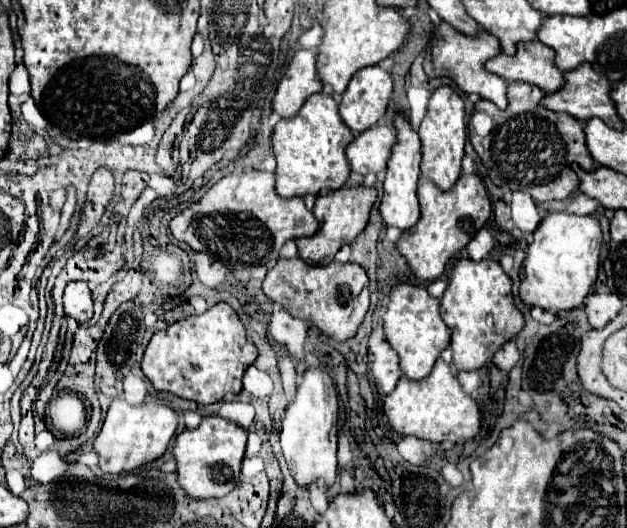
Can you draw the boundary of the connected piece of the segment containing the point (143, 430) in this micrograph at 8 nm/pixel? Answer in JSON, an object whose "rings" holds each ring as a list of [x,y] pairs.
{"rings":[[[120,398],[112,400],[102,430],[94,440],[94,450],[100,454],[100,470],[108,474],[120,474],[160,458],[168,450],[176,426],[178,426],[178,416],[166,404],[146,402],[140,406],[132,406]]]}

